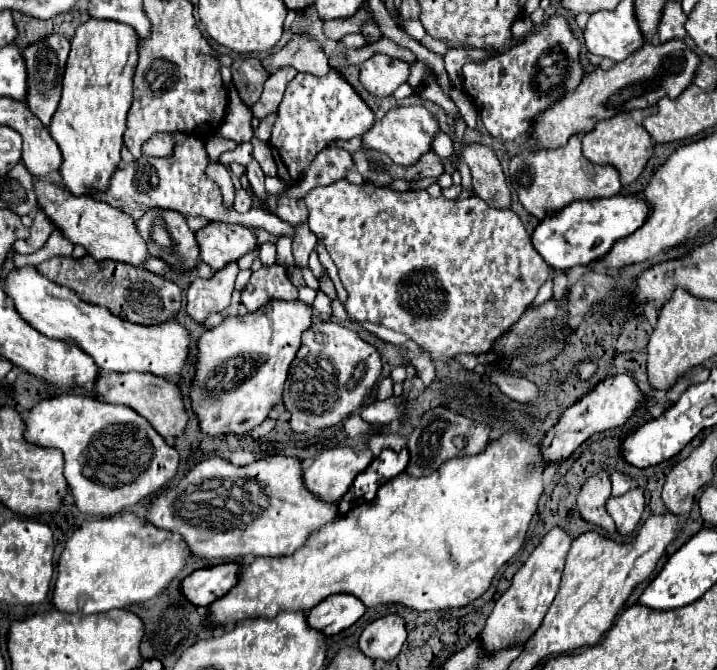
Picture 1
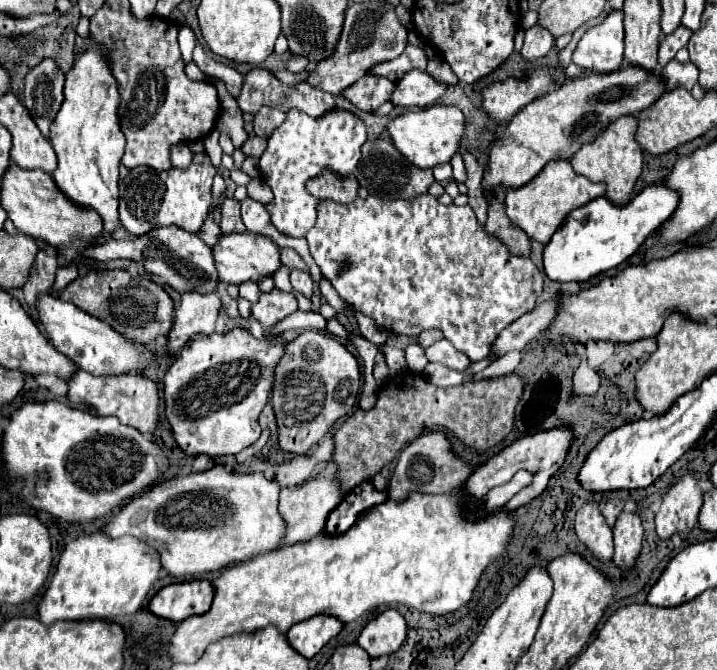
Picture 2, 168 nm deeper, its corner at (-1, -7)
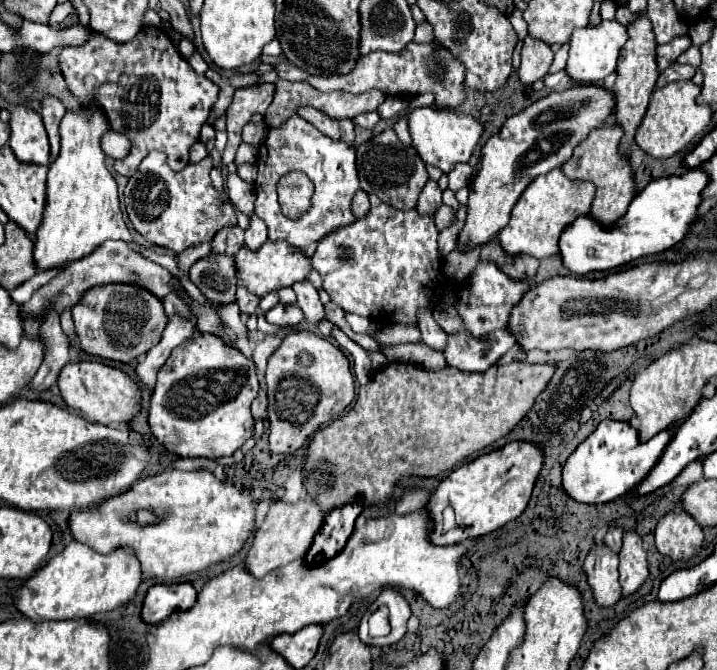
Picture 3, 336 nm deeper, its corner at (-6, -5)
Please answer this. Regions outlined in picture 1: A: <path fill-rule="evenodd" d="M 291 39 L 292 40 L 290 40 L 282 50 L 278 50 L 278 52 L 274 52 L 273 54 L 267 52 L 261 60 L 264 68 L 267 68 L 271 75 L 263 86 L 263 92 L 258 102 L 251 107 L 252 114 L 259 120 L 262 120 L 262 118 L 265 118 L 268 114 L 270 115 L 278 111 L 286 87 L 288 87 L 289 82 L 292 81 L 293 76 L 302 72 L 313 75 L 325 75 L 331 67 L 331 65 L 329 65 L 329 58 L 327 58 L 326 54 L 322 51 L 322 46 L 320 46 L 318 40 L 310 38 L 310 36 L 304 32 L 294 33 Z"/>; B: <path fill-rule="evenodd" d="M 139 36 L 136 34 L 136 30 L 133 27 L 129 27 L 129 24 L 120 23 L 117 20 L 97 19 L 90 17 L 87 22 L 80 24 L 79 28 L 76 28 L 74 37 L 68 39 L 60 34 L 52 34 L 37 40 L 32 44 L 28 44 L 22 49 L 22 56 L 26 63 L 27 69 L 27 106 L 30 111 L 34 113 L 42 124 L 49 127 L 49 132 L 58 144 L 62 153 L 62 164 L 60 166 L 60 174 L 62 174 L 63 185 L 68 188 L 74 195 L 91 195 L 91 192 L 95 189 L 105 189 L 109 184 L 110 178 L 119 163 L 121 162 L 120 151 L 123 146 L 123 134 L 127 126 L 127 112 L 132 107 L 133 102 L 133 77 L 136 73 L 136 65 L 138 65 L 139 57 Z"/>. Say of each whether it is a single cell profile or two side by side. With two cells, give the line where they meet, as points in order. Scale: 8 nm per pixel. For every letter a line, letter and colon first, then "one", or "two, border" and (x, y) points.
A: two, border (271, 73), (282, 66), (291, 66), (298, 73)
B: two, border (71, 39), (63, 71), (61, 96), (49, 126)

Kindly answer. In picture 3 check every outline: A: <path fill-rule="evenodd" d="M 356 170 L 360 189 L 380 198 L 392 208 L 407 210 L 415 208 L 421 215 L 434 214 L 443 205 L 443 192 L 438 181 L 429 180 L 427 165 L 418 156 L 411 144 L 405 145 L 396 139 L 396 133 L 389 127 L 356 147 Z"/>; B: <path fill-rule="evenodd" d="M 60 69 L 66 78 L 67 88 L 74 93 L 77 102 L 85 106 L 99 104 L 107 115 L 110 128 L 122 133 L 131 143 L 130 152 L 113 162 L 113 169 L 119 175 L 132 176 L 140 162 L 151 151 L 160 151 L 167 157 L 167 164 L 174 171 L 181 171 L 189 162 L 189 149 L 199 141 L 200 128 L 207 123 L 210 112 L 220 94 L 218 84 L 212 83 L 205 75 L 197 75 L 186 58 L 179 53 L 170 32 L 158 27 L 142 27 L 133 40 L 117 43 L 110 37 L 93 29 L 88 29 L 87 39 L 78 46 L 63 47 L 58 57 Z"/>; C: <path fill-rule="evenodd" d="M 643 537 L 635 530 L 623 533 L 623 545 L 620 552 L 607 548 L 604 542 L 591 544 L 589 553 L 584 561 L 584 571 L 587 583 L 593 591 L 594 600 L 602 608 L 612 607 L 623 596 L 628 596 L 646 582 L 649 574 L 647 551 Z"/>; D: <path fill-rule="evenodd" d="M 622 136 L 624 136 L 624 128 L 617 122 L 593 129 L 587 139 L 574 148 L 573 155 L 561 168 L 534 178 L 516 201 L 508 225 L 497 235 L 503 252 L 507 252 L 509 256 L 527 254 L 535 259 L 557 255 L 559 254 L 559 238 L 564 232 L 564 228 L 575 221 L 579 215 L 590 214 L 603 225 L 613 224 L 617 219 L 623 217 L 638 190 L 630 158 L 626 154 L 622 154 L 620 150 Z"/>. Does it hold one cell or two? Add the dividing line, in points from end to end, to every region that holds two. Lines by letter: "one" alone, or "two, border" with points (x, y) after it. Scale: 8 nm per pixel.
A: two, border (429, 180), (421, 189), (422, 192), (418, 196), (415, 207)
B: one
C: two, border (619, 552), (618, 581), (623, 595)
D: two, border (561, 168), (568, 177), (588, 180), (595, 187), (589, 213)

